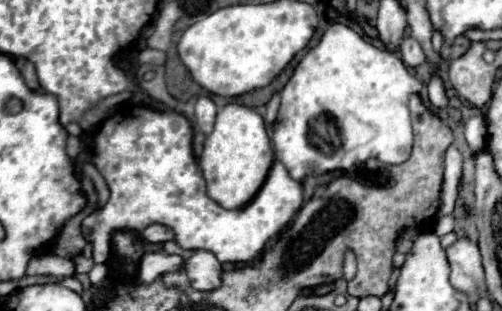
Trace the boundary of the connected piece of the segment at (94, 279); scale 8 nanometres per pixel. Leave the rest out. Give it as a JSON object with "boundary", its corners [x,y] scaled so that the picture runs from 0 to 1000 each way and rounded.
{"boundary":[[[189,849],[181,871],[175,878],[175,891],[183,916],[193,916],[217,884],[217,862],[211,849]]]}

